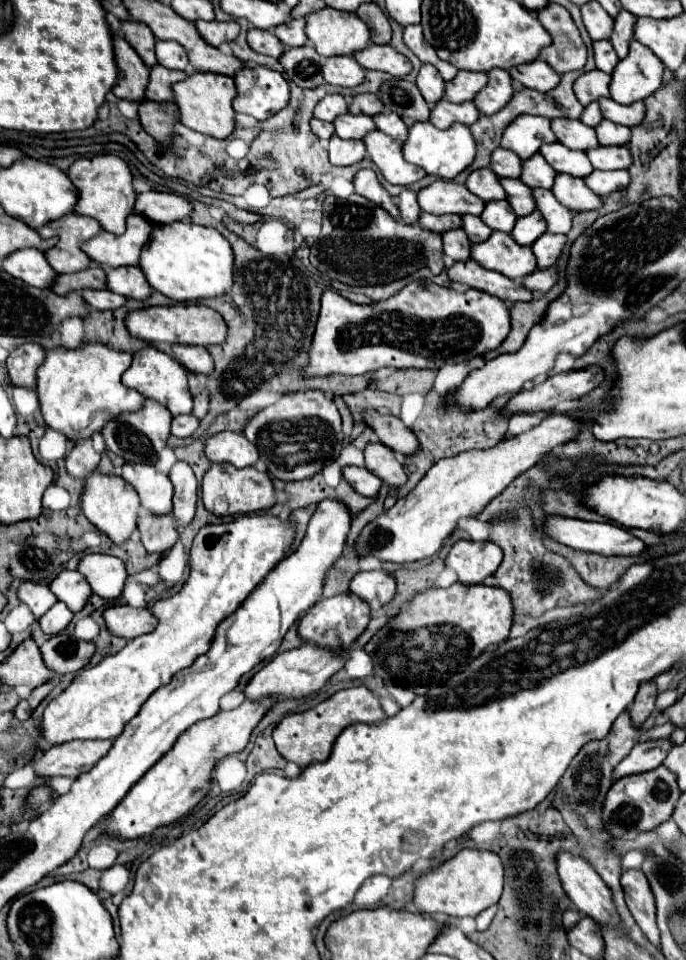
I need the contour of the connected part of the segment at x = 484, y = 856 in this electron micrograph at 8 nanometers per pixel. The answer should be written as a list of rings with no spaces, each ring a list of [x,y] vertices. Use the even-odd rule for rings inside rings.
[[[461,849],[455,857],[429,873],[417,877],[413,903],[419,913],[445,913],[449,917],[477,917],[487,907],[495,905],[503,891],[503,865],[497,853]]]

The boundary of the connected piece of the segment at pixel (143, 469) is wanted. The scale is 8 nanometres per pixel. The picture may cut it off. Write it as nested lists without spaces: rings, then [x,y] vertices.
[[[125,463],[121,477],[135,487],[135,491],[139,493],[141,505],[147,513],[153,513],[153,515],[171,513],[173,485],[165,473],[157,471],[155,465]]]

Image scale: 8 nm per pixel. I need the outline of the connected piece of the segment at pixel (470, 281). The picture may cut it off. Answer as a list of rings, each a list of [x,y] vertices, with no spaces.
[[[473,259],[465,263],[455,263],[447,273],[453,281],[465,283],[473,289],[495,295],[503,301],[531,301],[533,299],[533,291],[523,287],[519,281],[513,281],[497,271],[489,271],[481,267],[479,263],[475,263]]]

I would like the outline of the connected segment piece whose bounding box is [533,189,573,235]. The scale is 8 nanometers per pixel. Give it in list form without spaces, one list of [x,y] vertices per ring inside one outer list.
[[[533,189],[533,195],[537,201],[537,209],[543,213],[547,221],[547,231],[567,235],[573,219],[571,211],[565,205],[561,205],[549,189]]]

